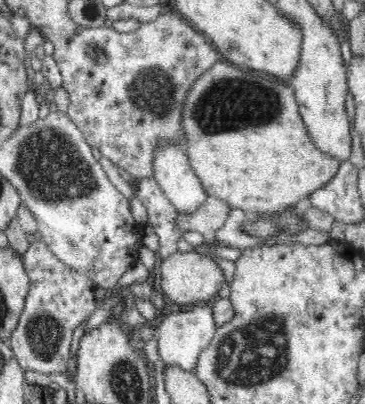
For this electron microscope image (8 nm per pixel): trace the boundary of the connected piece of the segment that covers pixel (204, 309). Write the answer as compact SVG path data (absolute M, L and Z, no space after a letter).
M209 303L199 304L198 307L194 307L190 311L166 314L164 320L156 326L158 351L165 366L180 366L187 372L194 372L195 366L198 366L201 350L210 344L216 334L217 327Z

